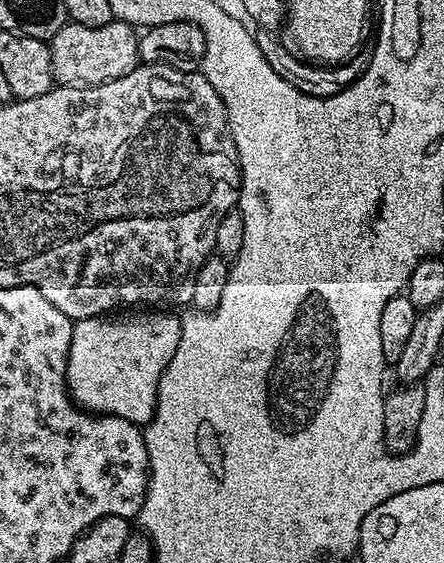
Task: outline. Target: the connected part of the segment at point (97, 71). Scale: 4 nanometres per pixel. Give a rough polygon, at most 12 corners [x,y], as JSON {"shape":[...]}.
{"shape":[[67,21],[48,40],[55,80],[90,87],[140,63],[135,28]]}

